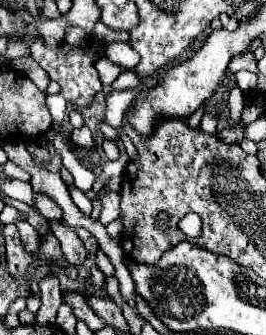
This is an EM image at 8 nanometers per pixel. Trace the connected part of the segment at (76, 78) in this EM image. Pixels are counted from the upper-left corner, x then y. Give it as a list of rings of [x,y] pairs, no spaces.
[[[40,39],[34,41],[34,45],[30,47],[30,55],[34,57],[34,61],[50,75],[50,79],[58,81],[60,87],[62,87],[62,95],[66,101],[70,101],[72,105],[80,105],[80,107],[86,107],[92,97],[102,89],[102,81],[98,77],[98,71],[94,69],[94,63],[96,63],[96,51],[102,49],[100,43],[96,43],[94,39],[90,39],[90,43],[86,47],[78,47],[74,51],[70,51],[68,55],[58,55],[58,51],[64,49],[64,45],[56,47],[56,49],[48,49]]]

